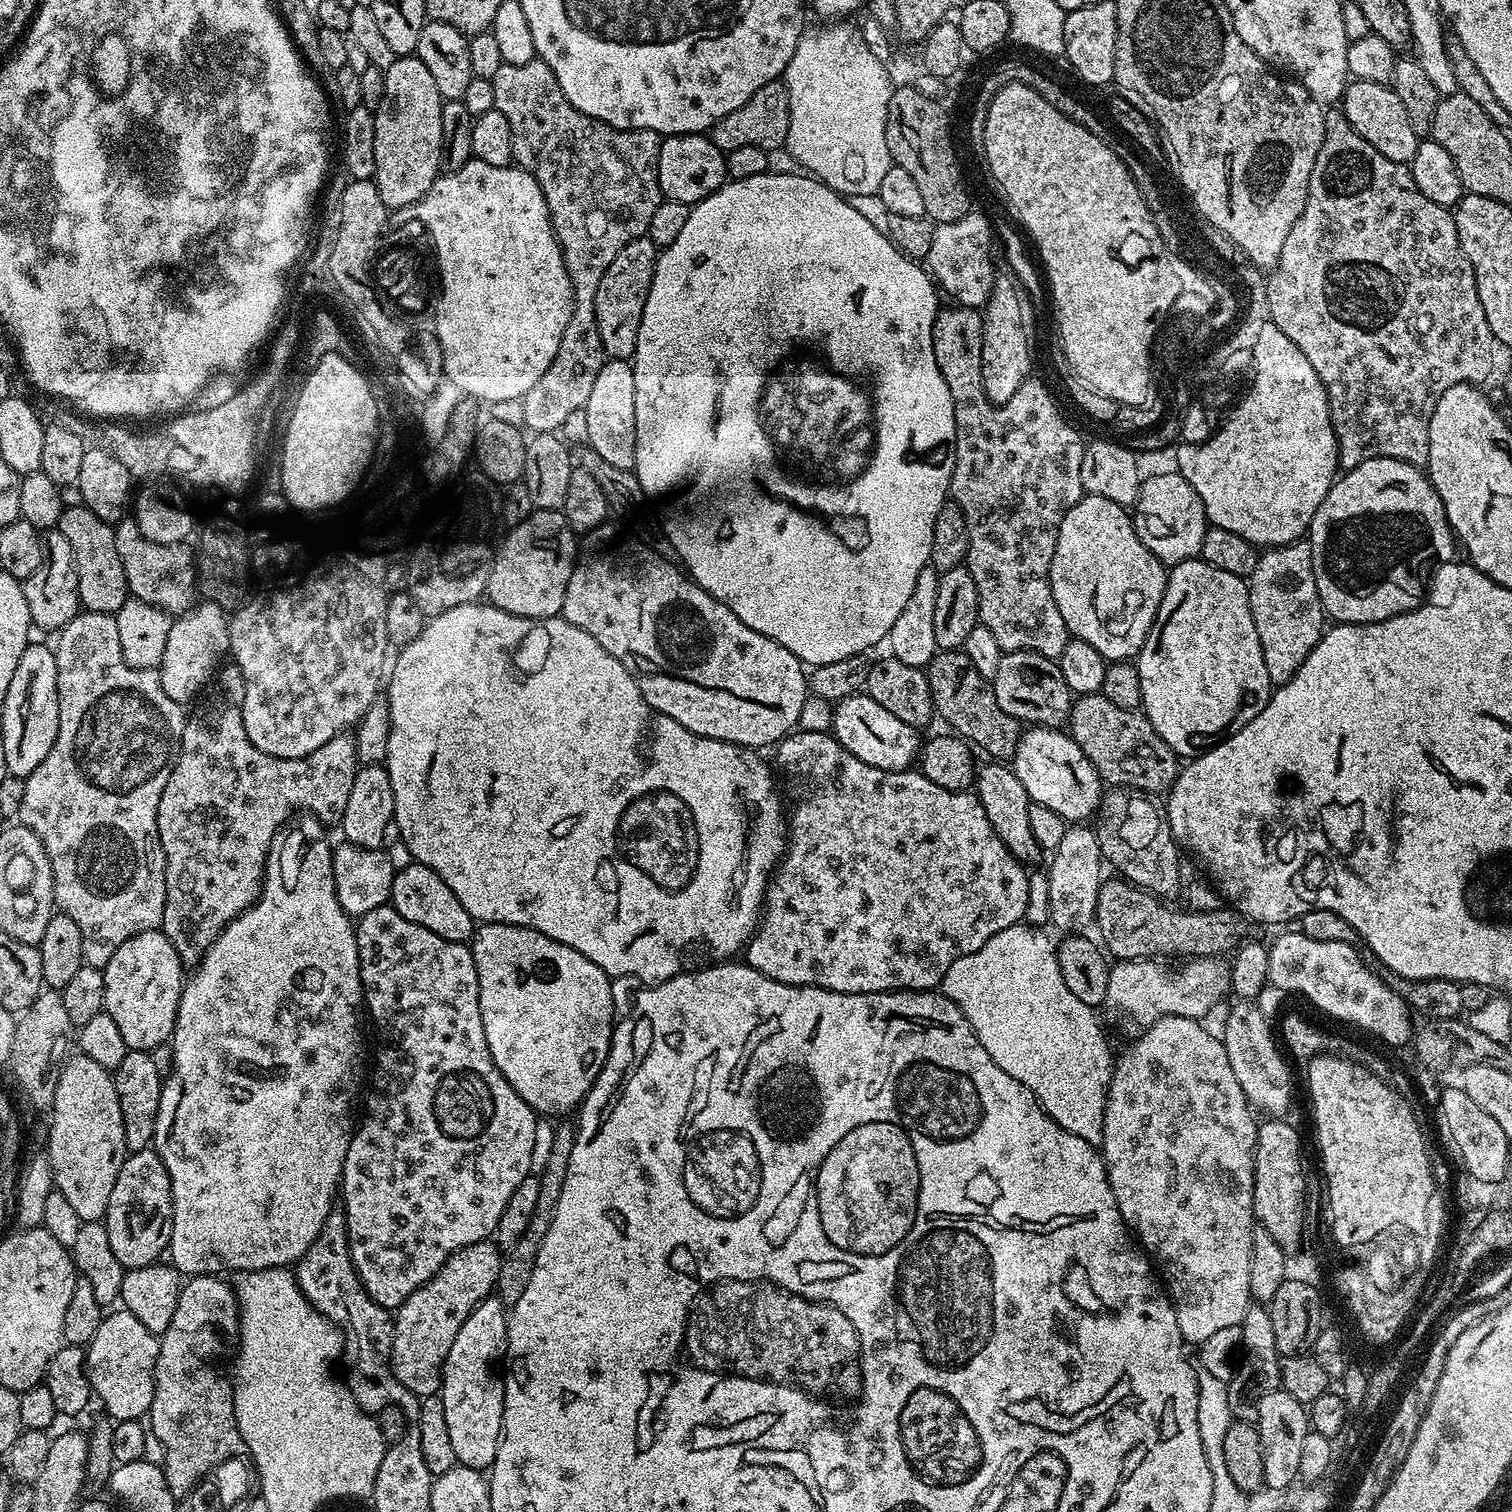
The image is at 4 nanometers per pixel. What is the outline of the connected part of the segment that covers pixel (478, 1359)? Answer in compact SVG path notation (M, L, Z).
M498 1298L482 1301L462 1322L450 1354L446 1354L440 1381L439 1398L446 1410L446 1430L454 1446L456 1463L461 1468L491 1469L496 1461L504 1431L504 1377L502 1357L508 1342L506 1305Z

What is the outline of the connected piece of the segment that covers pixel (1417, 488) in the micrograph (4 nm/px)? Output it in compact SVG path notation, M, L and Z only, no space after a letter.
M1370 458L1358 466L1347 469L1332 485L1326 498L1322 498L1322 506L1314 510L1314 518L1308 527L1306 539L1308 545L1312 547L1312 565L1318 586L1318 598L1322 602L1327 619L1337 624L1373 624L1420 607L1426 600L1424 591L1428 588L1428 575L1435 570L1436 563L1444 564L1455 554L1456 548L1458 552L1458 544L1454 539L1452 527L1448 525L1442 498L1438 498L1431 480L1417 465L1407 464L1394 458Z

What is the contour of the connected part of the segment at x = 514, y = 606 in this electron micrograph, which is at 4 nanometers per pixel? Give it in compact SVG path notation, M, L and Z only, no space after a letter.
M536 510L515 525L508 537L503 537L496 559L492 561L487 603L535 620L547 620L550 616L561 615L564 611L566 586L570 582L572 567L578 559L577 537L568 525L563 511Z

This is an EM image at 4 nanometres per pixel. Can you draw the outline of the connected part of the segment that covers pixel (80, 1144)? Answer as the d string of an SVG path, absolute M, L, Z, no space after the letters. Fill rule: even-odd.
M83 1054L65 1060L58 1078L58 1090L54 1090L51 1116L46 1155L52 1167L55 1191L66 1194L80 1220L103 1221L110 1190L114 1190L118 1170L122 1170L124 1157L129 1155L113 1073Z

